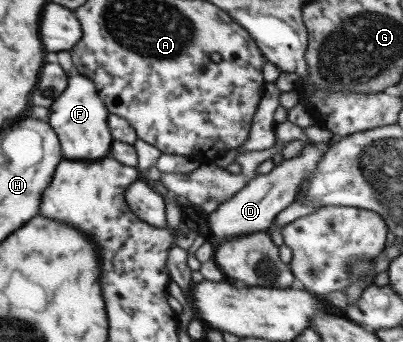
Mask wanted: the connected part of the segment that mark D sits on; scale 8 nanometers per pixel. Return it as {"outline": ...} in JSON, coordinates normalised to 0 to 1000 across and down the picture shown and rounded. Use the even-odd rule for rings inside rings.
{"outline":[[[826,392],[821,409],[806,421],[774,415],[774,421],[757,424],[742,456],[705,468],[665,509],[630,518],[605,547],[598,547],[593,561],[568,582],[558,582],[553,594],[541,594],[543,605],[514,626],[516,664],[531,690],[531,711],[541,716],[563,696],[603,690],[623,684],[623,678],[660,678],[672,652],[680,649],[682,635],[737,585],[749,538],[774,520],[774,506],[797,471],[801,447],[836,404],[841,404],[839,395]]]}

